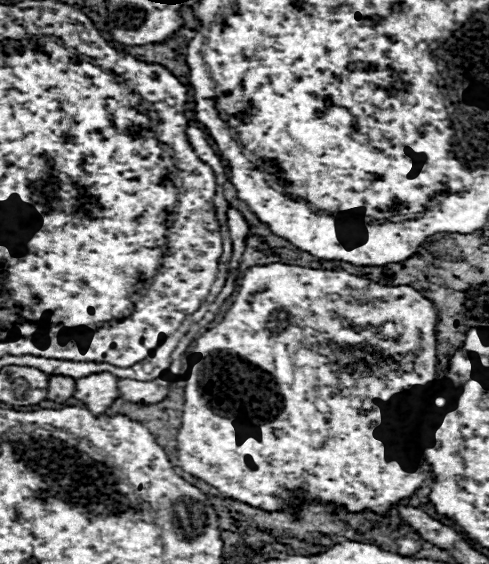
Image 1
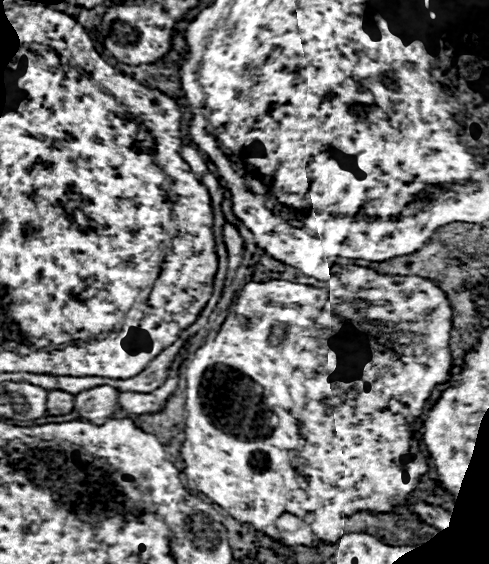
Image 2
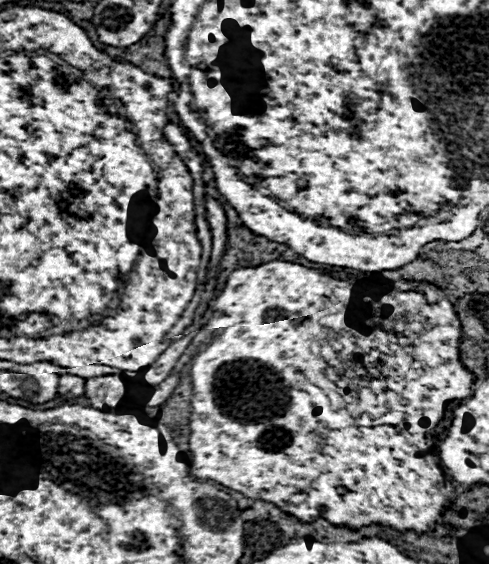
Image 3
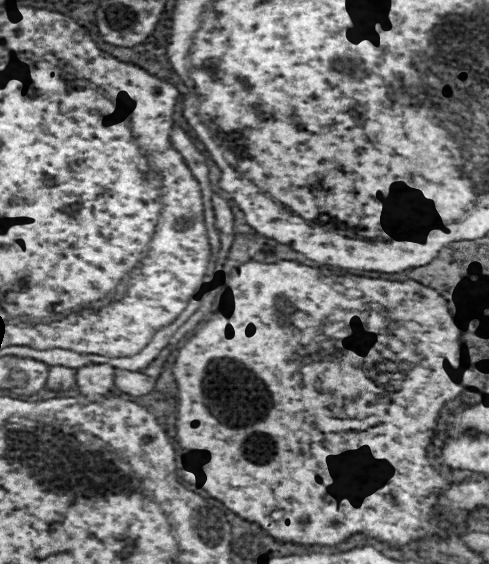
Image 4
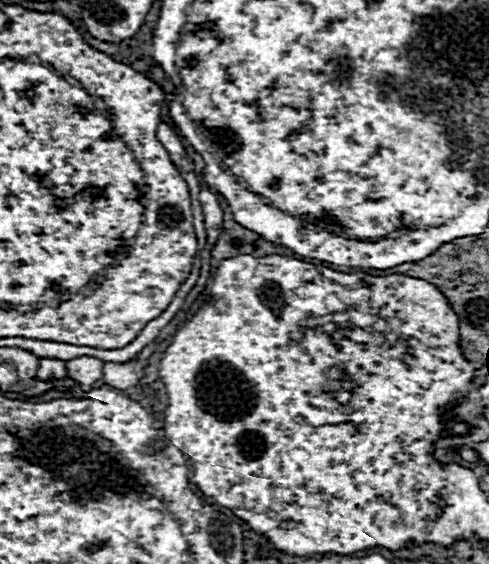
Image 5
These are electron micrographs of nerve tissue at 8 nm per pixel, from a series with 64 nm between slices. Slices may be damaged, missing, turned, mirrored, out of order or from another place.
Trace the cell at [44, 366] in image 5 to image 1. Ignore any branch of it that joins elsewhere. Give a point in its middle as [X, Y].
[60, 389]

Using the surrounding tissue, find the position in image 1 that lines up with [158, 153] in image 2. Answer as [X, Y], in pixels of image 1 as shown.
[158, 135]

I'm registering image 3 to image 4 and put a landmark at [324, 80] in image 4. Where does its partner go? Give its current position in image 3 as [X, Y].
[320, 83]

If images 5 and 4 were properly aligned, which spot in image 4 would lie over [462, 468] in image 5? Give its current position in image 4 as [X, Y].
[471, 473]

